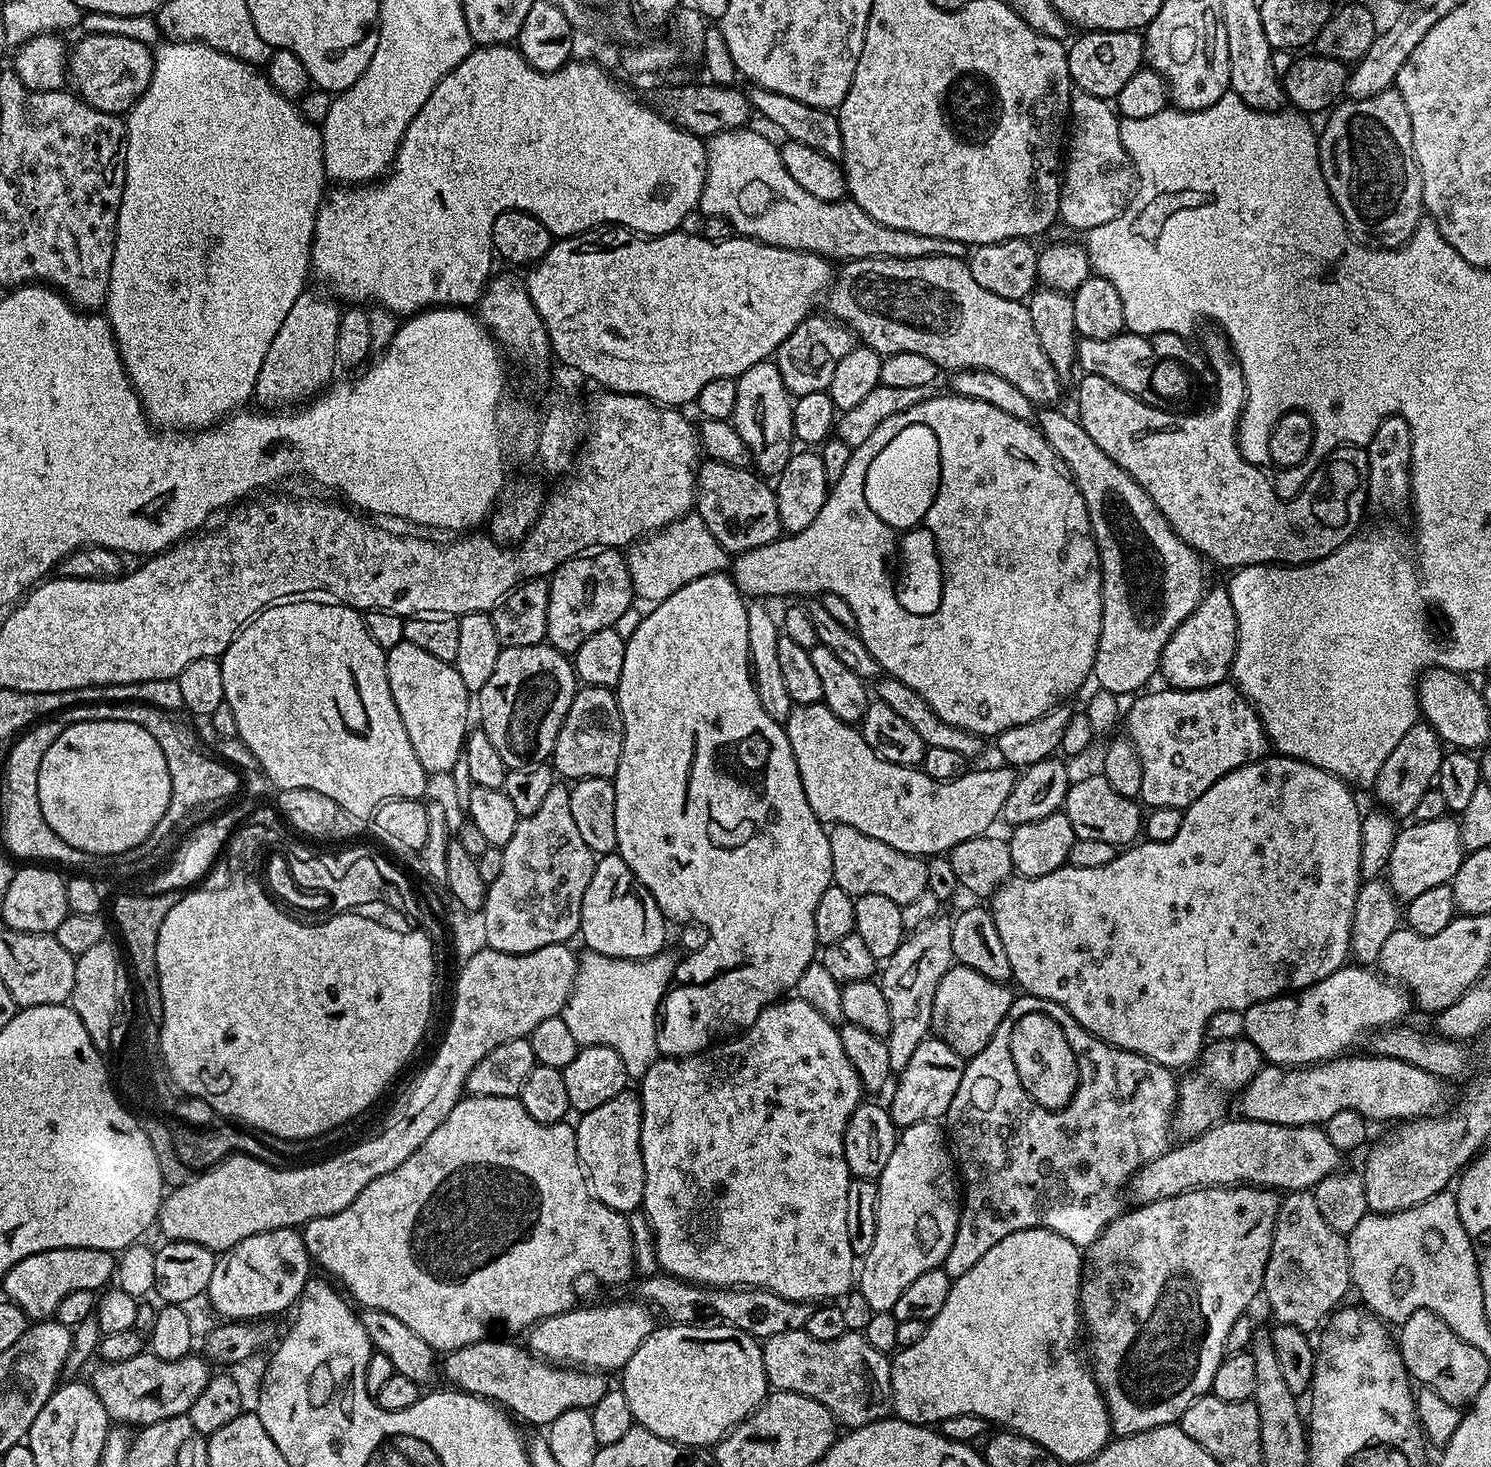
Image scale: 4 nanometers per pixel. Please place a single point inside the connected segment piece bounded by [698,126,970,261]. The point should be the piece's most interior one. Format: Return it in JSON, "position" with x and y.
{"position":[748,185]}

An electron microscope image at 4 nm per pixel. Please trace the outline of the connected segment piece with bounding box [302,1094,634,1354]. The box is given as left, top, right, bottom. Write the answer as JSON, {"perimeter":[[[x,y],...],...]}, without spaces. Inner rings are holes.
{"perimeter":[[[471,1094],[465,1095],[454,1106],[454,1110],[450,1110],[450,1114],[446,1114],[446,1122],[442,1122],[442,1126],[438,1126],[438,1130],[434,1130],[434,1134],[430,1134],[430,1138],[426,1138],[426,1142],[422,1142],[422,1146],[418,1150],[414,1150],[414,1154],[410,1154],[410,1158],[406,1158],[406,1162],[402,1162],[402,1166],[398,1166],[390,1174],[382,1174],[382,1178],[374,1178],[374,1182],[370,1182],[370,1186],[366,1186],[366,1190],[362,1190],[362,1194],[358,1194],[358,1198],[354,1198],[354,1202],[350,1202],[350,1206],[346,1206],[346,1210],[338,1210],[338,1214],[333,1216],[319,1216],[308,1221],[303,1225],[302,1235],[304,1245],[308,1251],[309,1257],[313,1261],[316,1260],[333,1276],[333,1281],[341,1280],[344,1283],[344,1288],[360,1303],[364,1308],[373,1308],[374,1310],[386,1310],[390,1314],[394,1314],[394,1318],[405,1326],[410,1326],[410,1330],[414,1330],[414,1334],[418,1334],[418,1338],[424,1339],[429,1346],[437,1353],[447,1354],[458,1350],[467,1344],[473,1344],[479,1340],[489,1339],[490,1334],[508,1334],[504,1332],[520,1332],[532,1327],[537,1320],[545,1320],[554,1314],[562,1314],[573,1307],[572,1300],[572,1283],[575,1280],[580,1280],[583,1276],[589,1276],[592,1280],[597,1280],[600,1284],[624,1284],[628,1279],[633,1279],[634,1276],[634,1246],[630,1238],[630,1226],[625,1213],[615,1212],[610,1210],[610,1206],[606,1206],[601,1200],[596,1199],[592,1195],[586,1173],[580,1166],[580,1159],[576,1153],[576,1129],[571,1123],[561,1122],[558,1124],[543,1124],[542,1122],[534,1122],[534,1118],[530,1118],[530,1114],[526,1114],[526,1110],[522,1106],[522,1102],[514,1096],[506,1098],[490,1098],[489,1096],[474,1096]]]}

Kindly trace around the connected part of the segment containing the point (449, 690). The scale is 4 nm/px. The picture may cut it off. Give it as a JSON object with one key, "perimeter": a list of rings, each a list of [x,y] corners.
{"perimeter":[[[406,639],[398,646],[387,649],[386,655],[390,694],[394,694],[394,706],[398,706],[398,714],[402,718],[402,726],[406,726],[414,754],[418,754],[425,772],[451,773],[464,751],[464,742],[470,731],[470,693],[467,686],[449,661],[434,658],[434,654],[426,654],[426,650],[421,650]]]}

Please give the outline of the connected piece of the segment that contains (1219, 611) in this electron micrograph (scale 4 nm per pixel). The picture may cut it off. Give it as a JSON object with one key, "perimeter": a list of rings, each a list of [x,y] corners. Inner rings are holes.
{"perimeter":[[[1220,586],[1213,592],[1212,589],[1205,591],[1200,605],[1177,626],[1170,642],[1166,642],[1160,659],[1159,675],[1164,675],[1164,680],[1168,683],[1165,685],[1176,690],[1209,688],[1225,683],[1232,670],[1232,661],[1236,658],[1237,635],[1236,613],[1232,611],[1227,587]]]}

